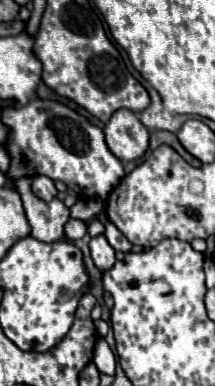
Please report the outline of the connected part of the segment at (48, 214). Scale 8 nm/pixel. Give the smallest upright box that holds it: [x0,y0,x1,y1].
[16,179,70,243]

